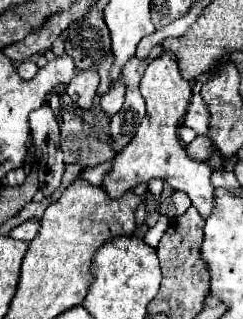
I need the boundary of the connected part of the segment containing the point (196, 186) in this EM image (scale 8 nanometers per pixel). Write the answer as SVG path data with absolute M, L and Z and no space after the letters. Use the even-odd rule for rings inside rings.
M162 53L150 65L146 67L142 81L140 81L140 93L146 99L146 115L132 137L132 141L116 153L112 161L110 173L104 177L102 187L108 191L110 197L120 197L126 191L134 189L140 181L148 181L152 177L160 177L168 181L172 189L180 189L188 193L192 199L192 205L198 209L198 213L206 219L212 211L214 203L214 187L210 183L210 167L206 163L198 163L190 159L184 151L184 145L180 143L178 129L182 123L182 117L186 115L186 109L192 99L192 83L182 79L178 59L172 53Z

